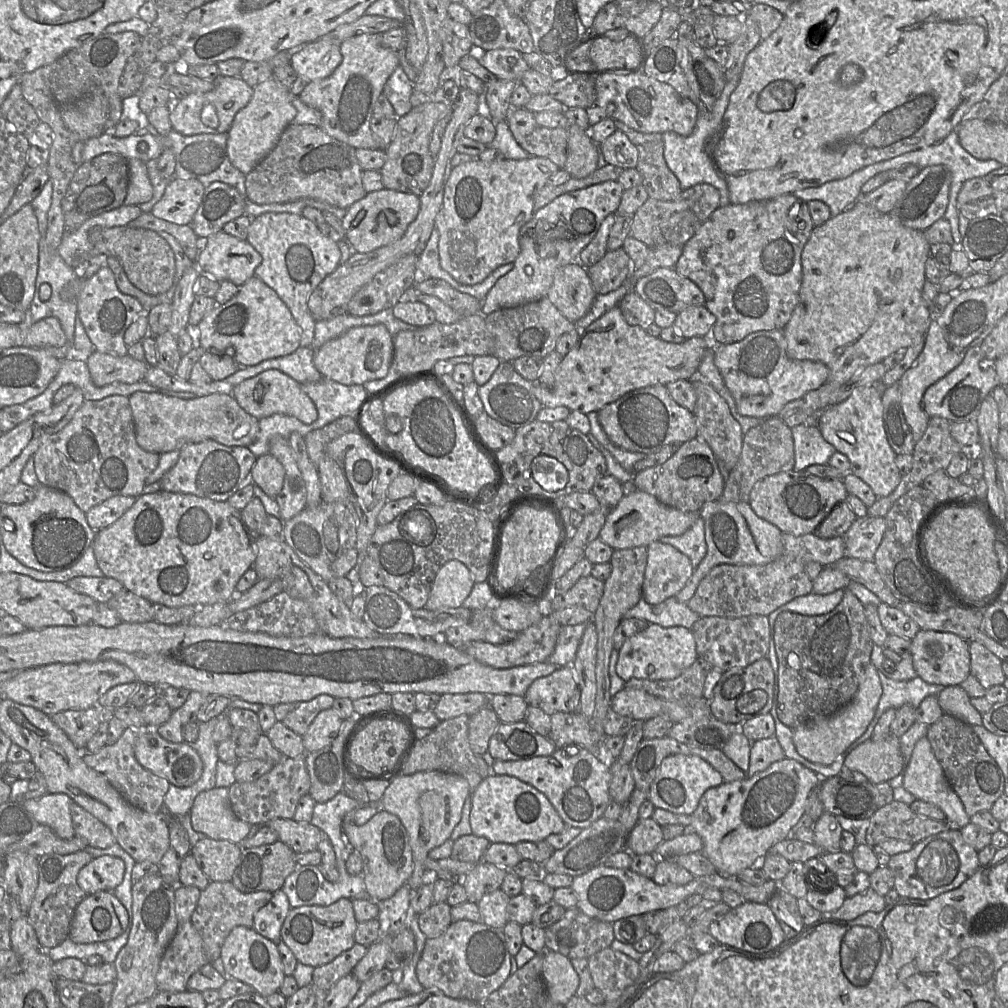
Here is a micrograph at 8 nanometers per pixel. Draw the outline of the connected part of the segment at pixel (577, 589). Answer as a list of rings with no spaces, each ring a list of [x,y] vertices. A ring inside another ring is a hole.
[[[592,575],[582,577],[566,593],[552,594],[552,611],[571,606],[583,606],[594,614],[599,606],[603,591],[604,581]]]

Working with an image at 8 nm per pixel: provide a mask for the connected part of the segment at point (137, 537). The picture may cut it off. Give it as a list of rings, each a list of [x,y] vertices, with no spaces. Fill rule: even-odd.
[[[160,490],[142,494],[112,525],[96,532],[93,550],[104,576],[118,580],[130,591],[152,604],[168,607],[229,602],[237,595],[236,585],[257,557],[256,535],[243,521],[241,511],[227,501]]]

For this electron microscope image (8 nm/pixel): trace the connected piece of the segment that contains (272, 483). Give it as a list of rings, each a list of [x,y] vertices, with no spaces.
[[[271,454],[257,457],[250,472],[250,482],[256,484],[263,492],[276,499],[283,488],[285,469]]]

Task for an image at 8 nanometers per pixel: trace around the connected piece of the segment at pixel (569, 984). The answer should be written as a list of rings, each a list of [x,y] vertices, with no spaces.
[[[544,951],[543,979],[550,1000],[566,1005],[576,995],[579,976],[571,960],[555,951]]]

